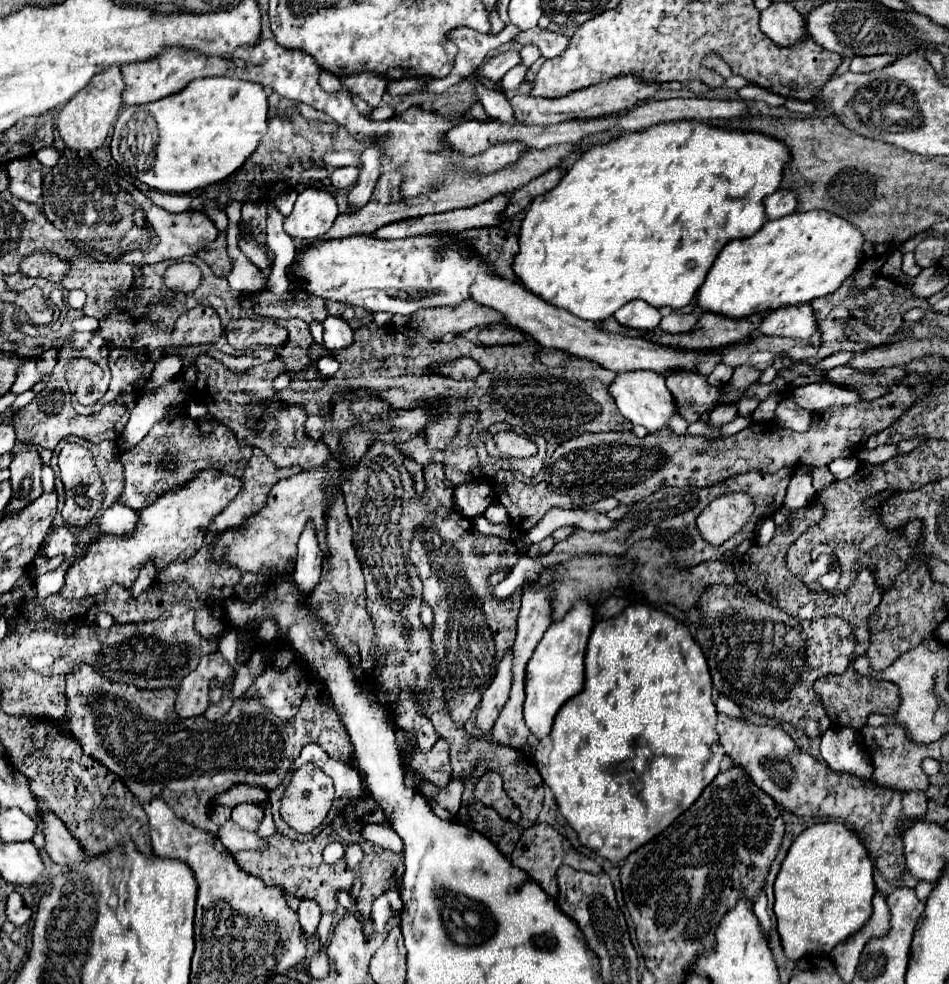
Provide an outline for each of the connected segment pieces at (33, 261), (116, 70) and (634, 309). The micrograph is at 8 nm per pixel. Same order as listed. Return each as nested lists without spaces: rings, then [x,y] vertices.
[[[36,252],[20,264],[20,274],[30,278],[46,278],[50,282],[62,282],[68,270],[70,270],[70,262],[60,260],[50,252]]]
[[[120,66],[104,68],[98,76],[94,76],[94,80],[90,80],[90,84],[86,88],[82,88],[82,92],[78,92],[58,112],[58,132],[60,132],[60,138],[64,140],[66,148],[76,150],[76,152],[78,150],[92,152],[92,150],[102,148],[110,126],[118,118],[118,112],[122,106],[122,88],[124,88],[124,80],[122,80]]]
[[[632,300],[626,304],[626,308],[620,308],[614,318],[626,326],[626,328],[636,328],[636,330],[654,330],[660,324],[660,310],[650,308],[644,300]]]

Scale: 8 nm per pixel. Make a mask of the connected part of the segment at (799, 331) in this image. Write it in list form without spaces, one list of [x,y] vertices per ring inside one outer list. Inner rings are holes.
[[[798,304],[798,306],[770,310],[760,322],[758,330],[764,336],[788,336],[806,342],[810,340],[810,336],[814,336],[818,328],[810,304]]]

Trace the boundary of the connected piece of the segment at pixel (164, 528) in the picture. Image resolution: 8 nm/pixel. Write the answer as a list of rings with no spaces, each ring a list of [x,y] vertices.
[[[214,470],[198,472],[198,476],[178,492],[164,494],[152,506],[140,510],[138,528],[130,538],[104,536],[94,542],[88,550],[88,556],[68,568],[66,586],[60,596],[66,600],[82,600],[86,596],[100,594],[114,584],[130,588],[130,584],[134,584],[138,578],[142,562],[148,558],[156,560],[156,568],[164,568],[176,560],[192,558],[200,550],[200,538],[204,538],[214,516],[218,516],[218,512],[222,512],[222,508],[234,500],[240,488],[242,480],[236,476],[220,472],[214,478]]]

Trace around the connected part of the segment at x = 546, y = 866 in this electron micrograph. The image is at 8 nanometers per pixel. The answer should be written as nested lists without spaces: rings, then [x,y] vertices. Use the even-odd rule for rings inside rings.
[[[536,824],[534,828],[524,830],[524,834],[522,834],[522,838],[518,840],[518,844],[516,844],[514,854],[510,856],[510,860],[512,860],[514,866],[522,868],[536,884],[540,884],[540,888],[542,888],[550,898],[556,898],[556,896],[558,896],[556,870],[558,870],[560,864],[572,866],[574,870],[586,870],[586,872],[592,872],[592,874],[602,872],[602,868],[600,868],[594,860],[590,860],[590,858],[578,854],[578,852],[572,848],[572,844],[570,844],[564,836],[560,836],[560,834],[558,834],[552,826],[548,826],[548,824]]]

